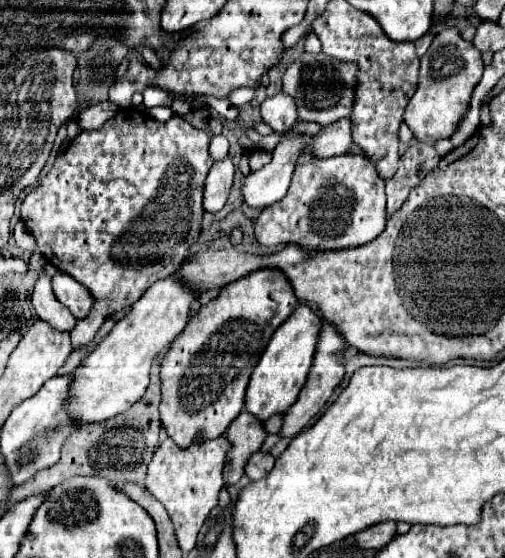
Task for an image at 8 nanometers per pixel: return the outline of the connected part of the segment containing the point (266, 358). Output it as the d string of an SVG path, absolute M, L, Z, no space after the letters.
M300 303L294 309L294 313L274 331L266 351L262 353L258 365L252 371L246 389L246 411L256 415L260 421L266 421L274 413L290 409L312 369L320 329L322 329L322 319L306 303Z

